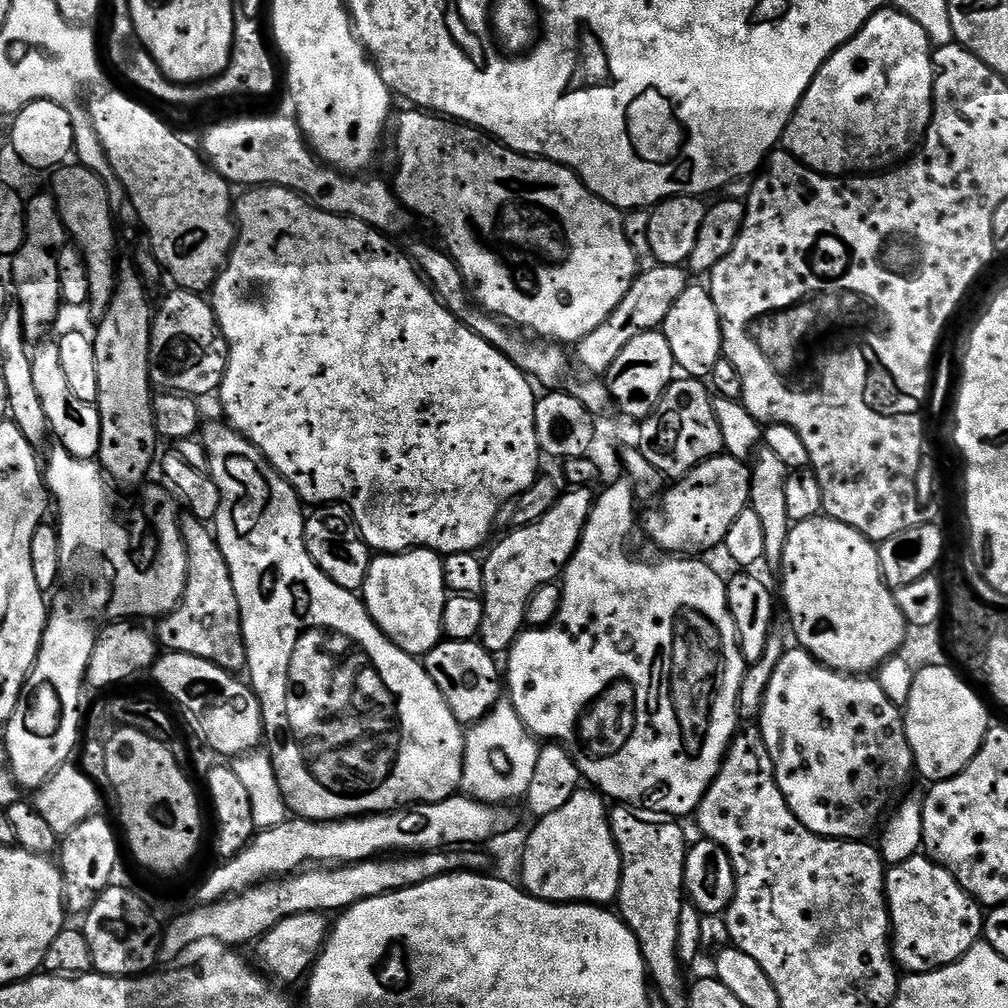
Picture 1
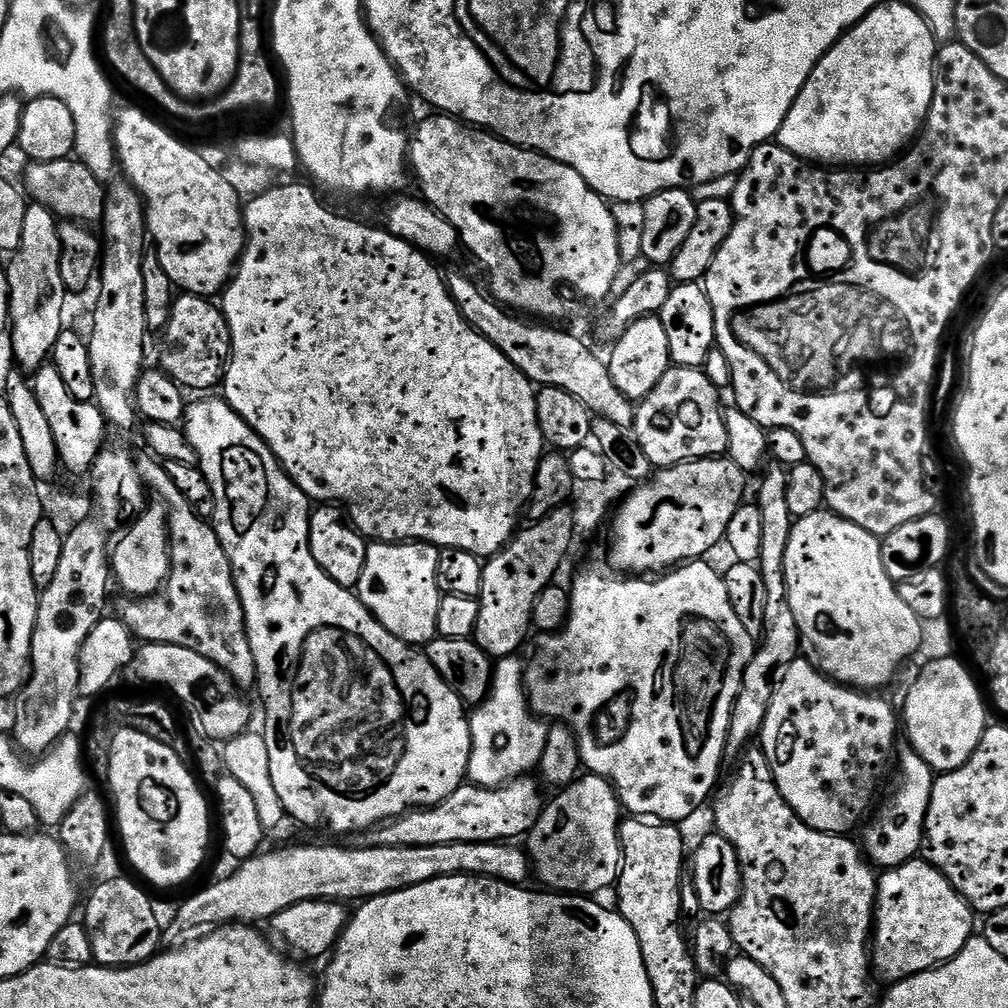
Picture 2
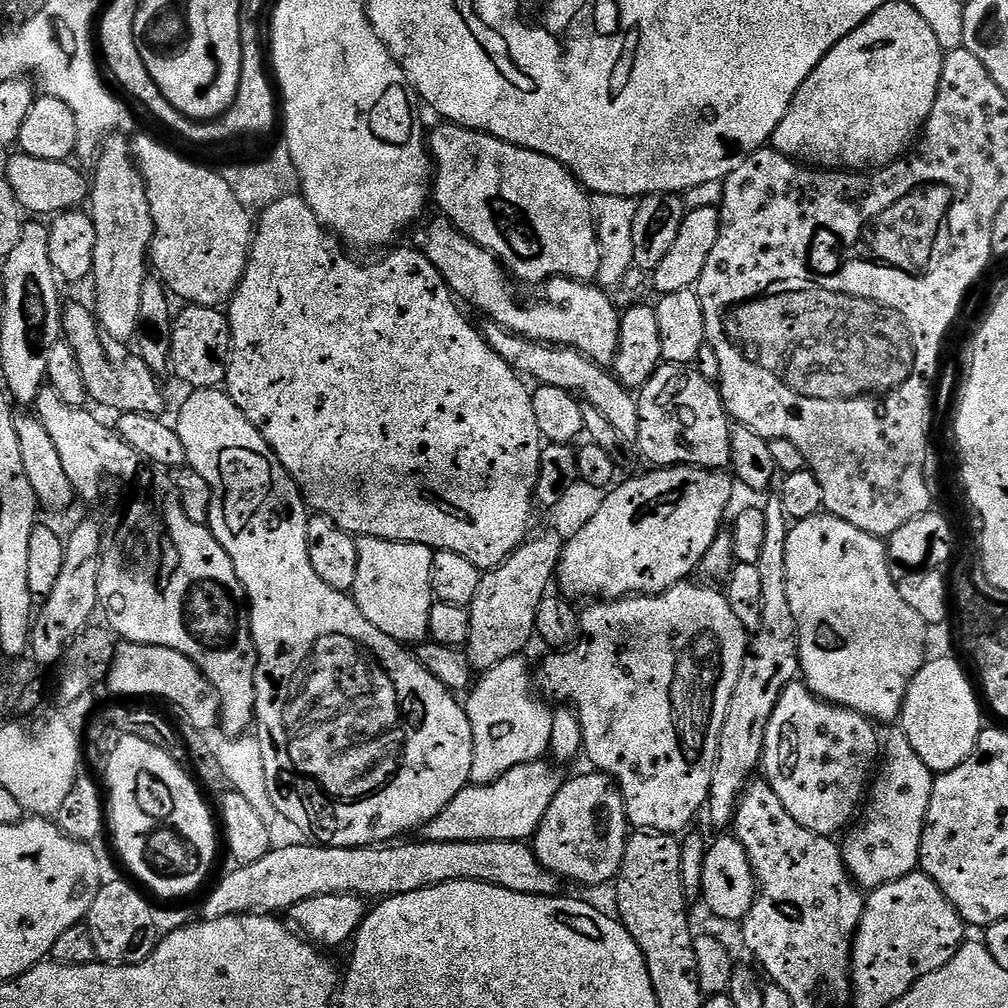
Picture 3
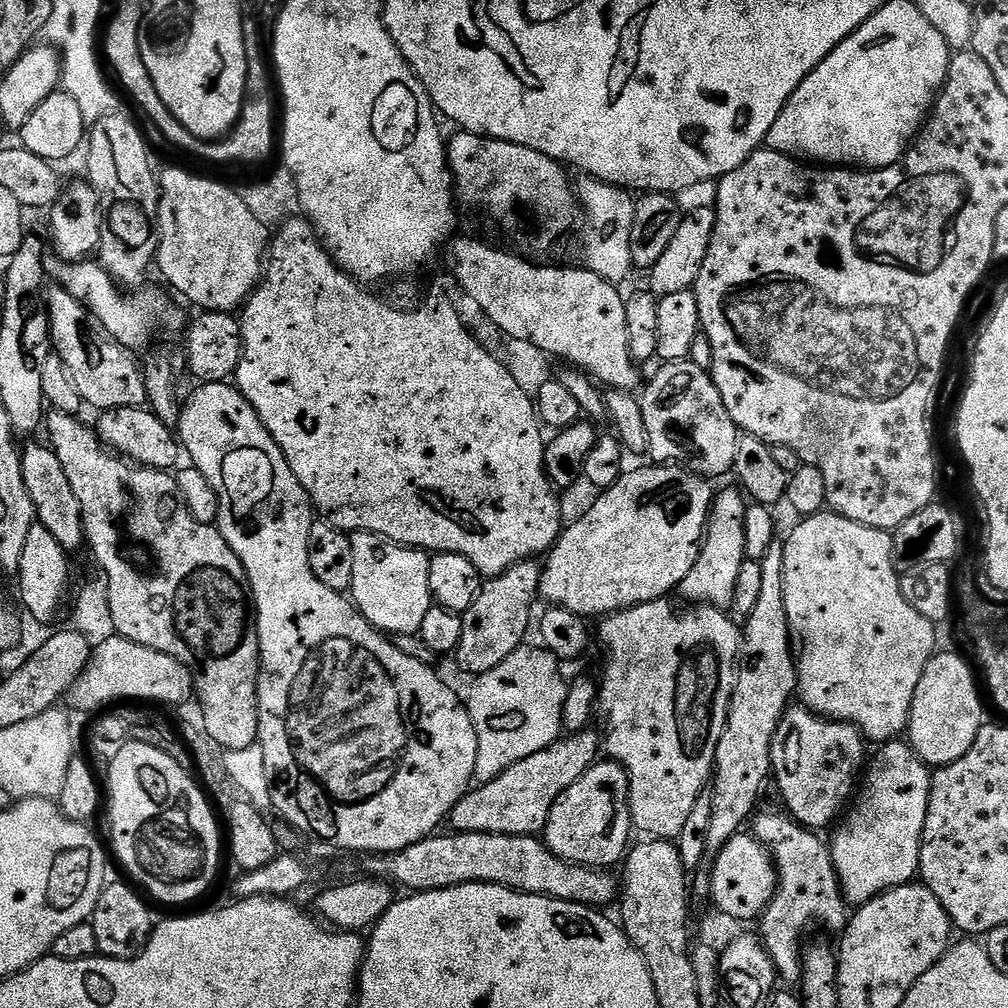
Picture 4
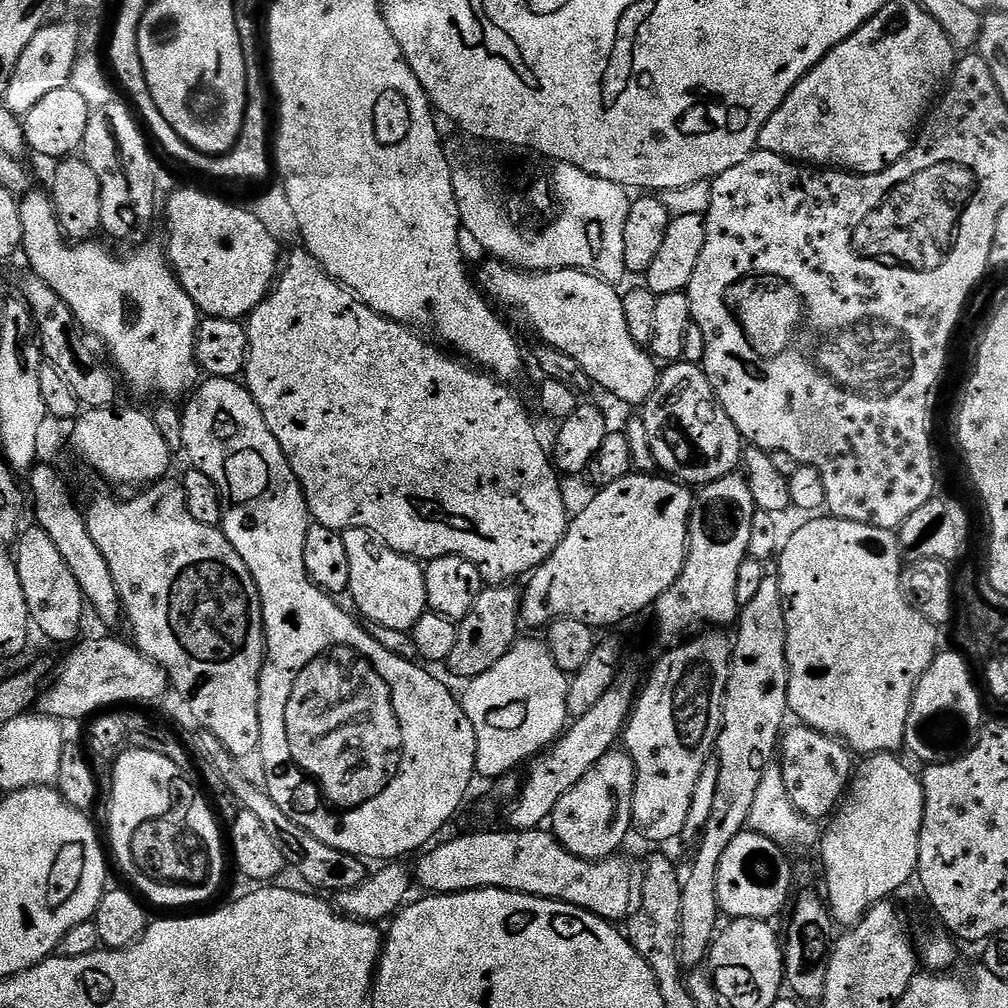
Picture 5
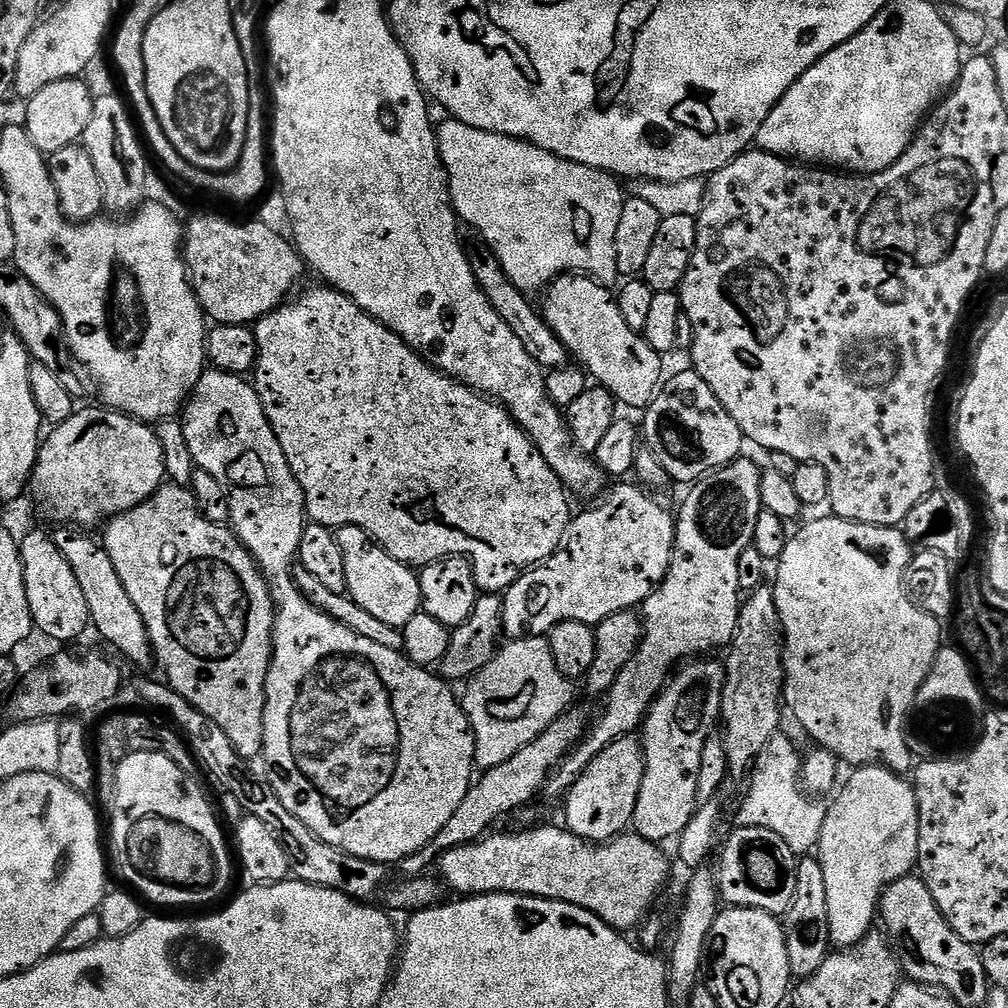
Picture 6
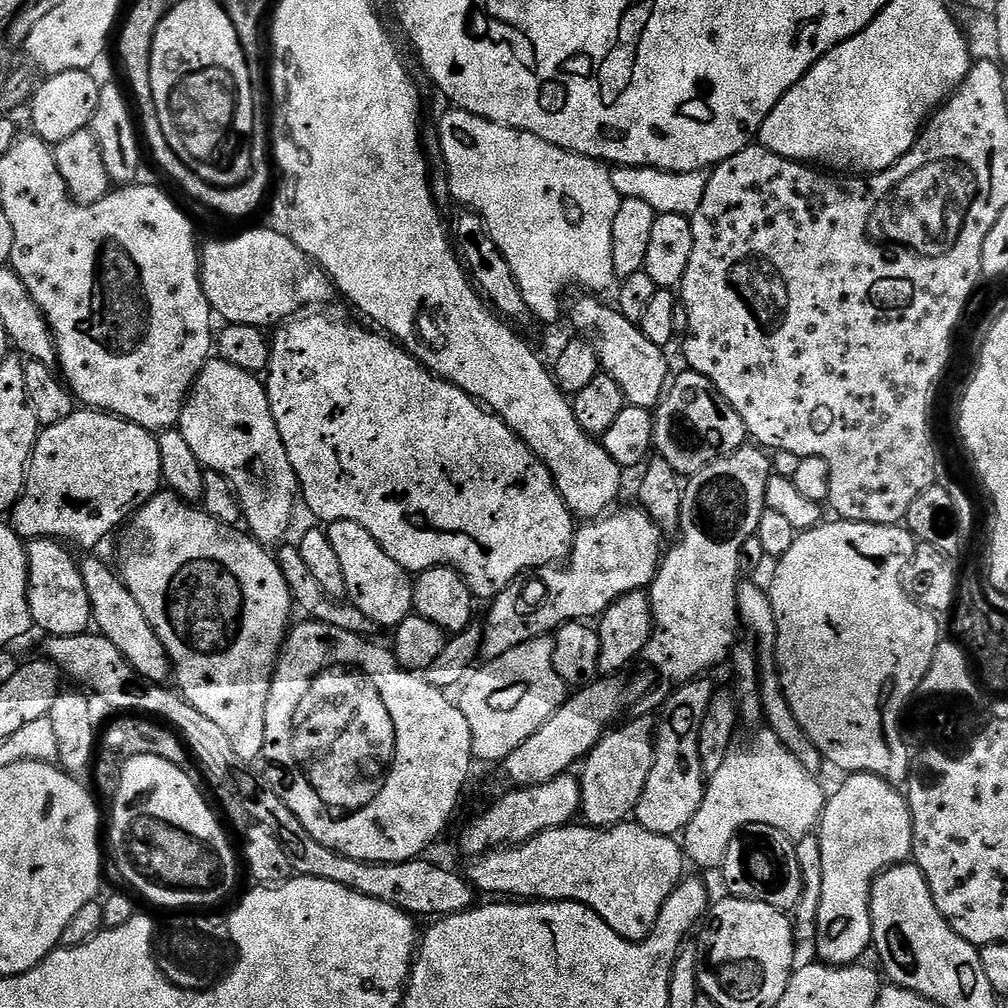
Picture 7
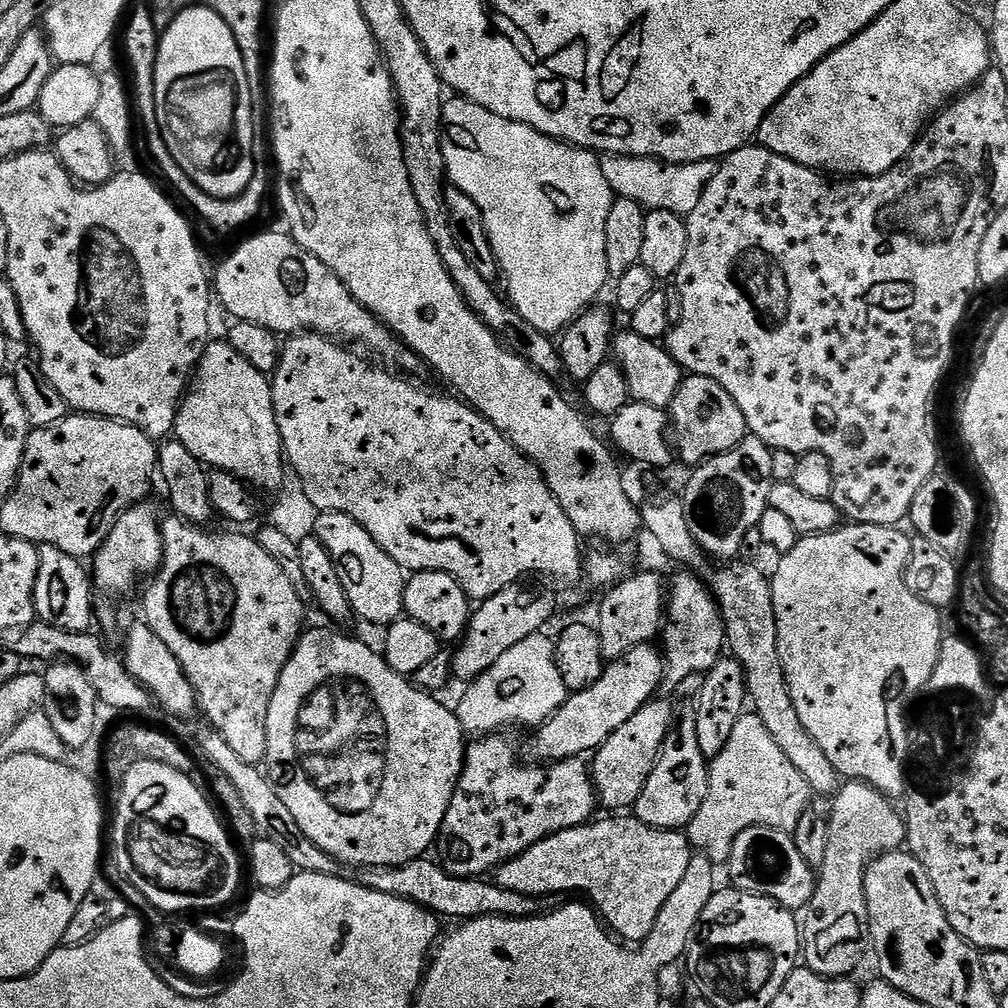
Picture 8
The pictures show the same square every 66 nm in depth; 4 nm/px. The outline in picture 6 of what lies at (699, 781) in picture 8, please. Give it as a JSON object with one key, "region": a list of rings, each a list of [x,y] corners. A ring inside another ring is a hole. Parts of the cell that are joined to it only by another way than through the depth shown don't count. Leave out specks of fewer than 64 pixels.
{"region":[[[696,658],[691,662],[685,663],[683,666],[677,667],[673,671],[669,681],[665,684],[663,690],[660,691],[660,697],[652,704],[652,709],[648,712],[647,718],[644,719],[642,725],[642,747],[644,749],[644,777],[642,778],[642,786],[638,794],[638,802],[636,809],[632,815],[631,827],[634,829],[635,835],[646,838],[653,842],[665,842],[664,840],[675,841],[686,830],[686,826],[692,820],[692,815],[696,813],[698,801],[698,766],[702,766],[702,746],[706,746],[708,737],[713,735],[715,726],[721,719],[720,703],[722,702],[722,690],[724,689],[724,664],[721,661],[712,660],[716,658]]]}

